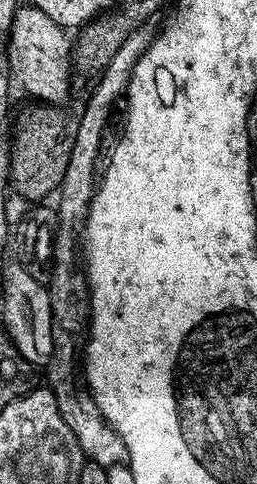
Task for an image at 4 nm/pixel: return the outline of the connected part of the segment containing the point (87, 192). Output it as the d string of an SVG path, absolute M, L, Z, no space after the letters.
M143 25L135 32L131 32L131 36L127 36L127 40L123 40L123 44L119 47L119 52L115 52L115 56L111 56L109 63L105 65L104 70L101 71L99 77L94 81L98 82L94 84L93 91L90 92L89 99L85 102L85 111L79 114L77 118L77 131L73 137L71 160L67 160L67 172L63 172L63 180L55 194L55 199L57 198L57 202L55 201L57 221L53 231L53 261L47 278L47 289L51 300L51 344L53 345L51 360L47 367L47 373L49 373L47 388L55 396L55 404L59 408L59 416L63 416L67 428L71 428L71 432L75 432L75 436L79 440L79 448L85 454L86 459L104 467L119 464L120 462L128 463L129 453L127 452L127 444L123 444L119 432L115 432L113 425L105 419L103 412L95 404L93 393L85 385L83 370L79 365L79 355L82 353L83 343L86 341L89 332L89 276L85 273L83 239L87 216L91 208L91 200L99 185L97 157L100 156L101 145L105 142L105 129L109 126L109 113L112 112L113 105L120 98L122 101L135 64L141 59L141 53L144 52L155 37L154 31L151 32L149 29L148 25Z

